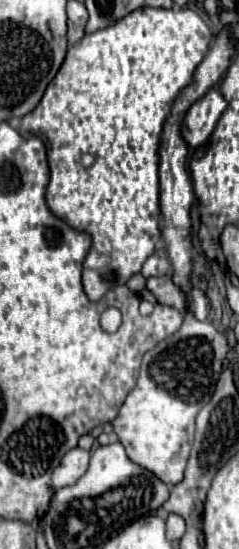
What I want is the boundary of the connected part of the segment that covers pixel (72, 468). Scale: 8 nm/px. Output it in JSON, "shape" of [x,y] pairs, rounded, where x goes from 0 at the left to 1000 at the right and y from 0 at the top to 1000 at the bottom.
{"shape":[[[314,814],[255,836],[247,851],[222,858],[222,887],[255,891],[305,883],[372,851],[372,821]]]}

